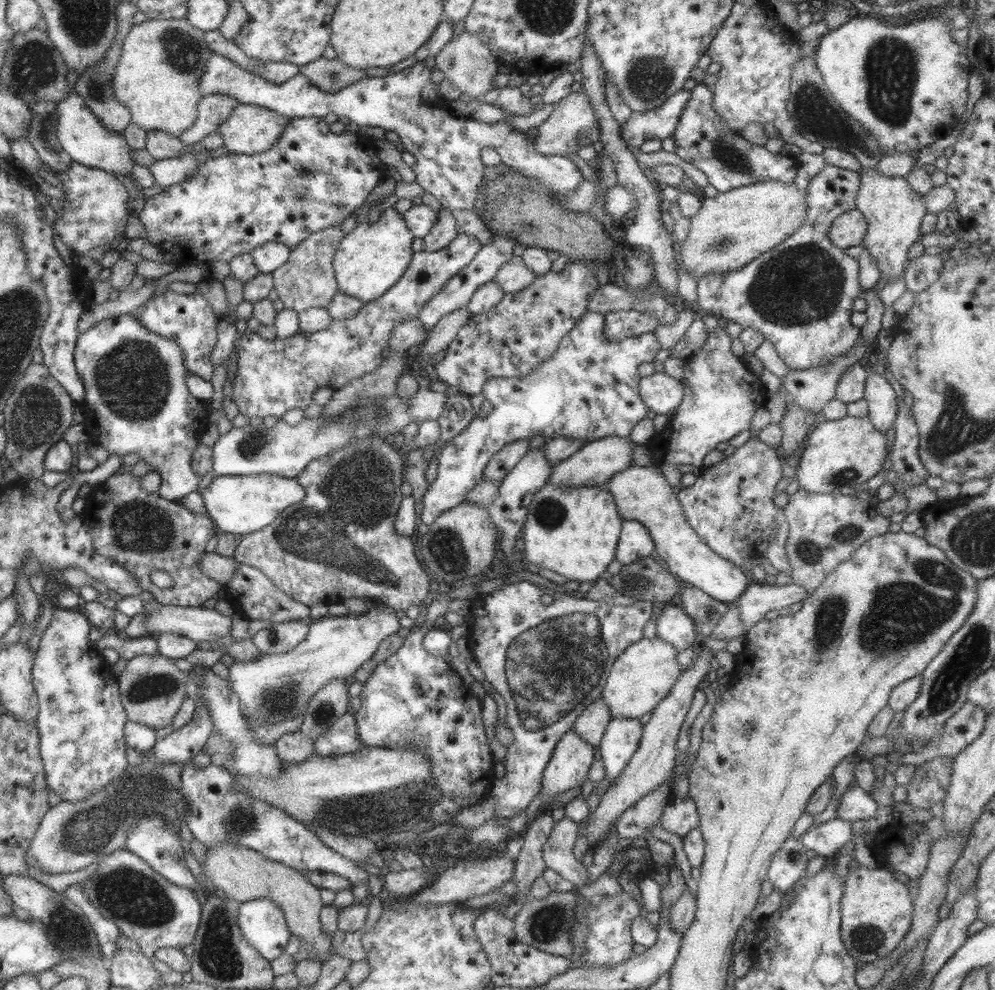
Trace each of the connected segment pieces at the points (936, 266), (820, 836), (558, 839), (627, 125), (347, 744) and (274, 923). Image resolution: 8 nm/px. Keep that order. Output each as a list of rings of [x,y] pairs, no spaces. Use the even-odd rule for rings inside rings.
[[[922,253],[919,257],[909,260],[904,275],[906,290],[917,293],[933,284],[939,278],[943,265],[944,262],[937,254]]]
[[[833,818],[810,826],[797,840],[807,851],[812,850],[816,855],[829,858],[839,853],[846,842],[853,841],[853,834],[849,821]]]
[[[561,818],[555,822],[547,841],[541,847],[541,856],[547,869],[571,882],[576,890],[582,890],[587,886],[585,883],[589,878],[585,866],[575,860],[572,854],[573,844],[578,835],[577,823],[569,818]]]
[[[679,89],[651,111],[631,112],[627,120],[619,125],[620,137],[626,146],[630,149],[639,147],[650,138],[662,141],[672,136],[689,95],[690,91]]]
[[[352,711],[339,716],[325,732],[315,737],[314,752],[319,756],[344,755],[357,750],[362,744],[358,740]]]
[[[259,898],[240,903],[237,922],[243,940],[261,958],[272,961],[284,951],[290,932],[279,905],[271,899]]]

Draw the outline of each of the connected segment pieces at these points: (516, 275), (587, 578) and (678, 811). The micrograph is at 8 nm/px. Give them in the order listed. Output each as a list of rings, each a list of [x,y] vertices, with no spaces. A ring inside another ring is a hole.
[[[519,256],[512,257],[498,268],[493,277],[504,293],[515,294],[527,288],[538,276],[530,271],[522,258]]]
[[[545,483],[534,492],[531,502],[527,505],[526,517],[523,523],[523,550],[525,555],[520,564],[533,563],[588,586],[599,576],[605,576],[605,568],[613,562],[616,544],[619,538],[621,516],[618,514],[613,495],[606,484],[590,487],[555,486]]]
[[[671,793],[663,806],[658,825],[666,832],[682,838],[691,828],[698,827],[698,822],[696,806],[689,799],[688,793],[685,797]]]

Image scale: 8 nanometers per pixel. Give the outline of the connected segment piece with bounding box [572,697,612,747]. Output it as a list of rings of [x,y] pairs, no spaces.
[[[599,697],[591,704],[588,704],[575,719],[572,729],[586,743],[597,747],[600,744],[607,723],[612,719],[606,704]]]

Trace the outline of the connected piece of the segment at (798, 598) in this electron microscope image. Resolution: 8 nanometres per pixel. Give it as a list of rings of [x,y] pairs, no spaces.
[[[793,582],[787,585],[750,583],[734,605],[739,608],[739,619],[747,630],[754,622],[763,619],[767,612],[802,602],[805,597],[805,588]]]

